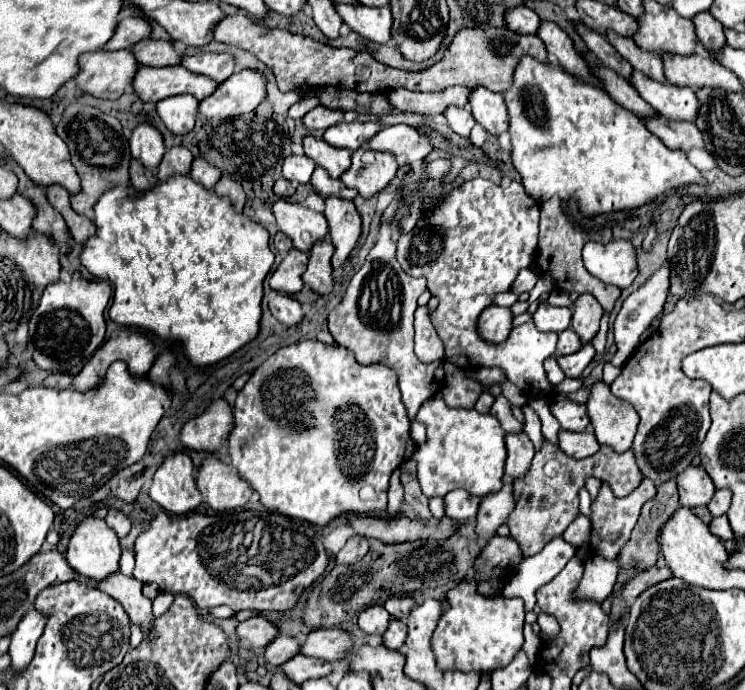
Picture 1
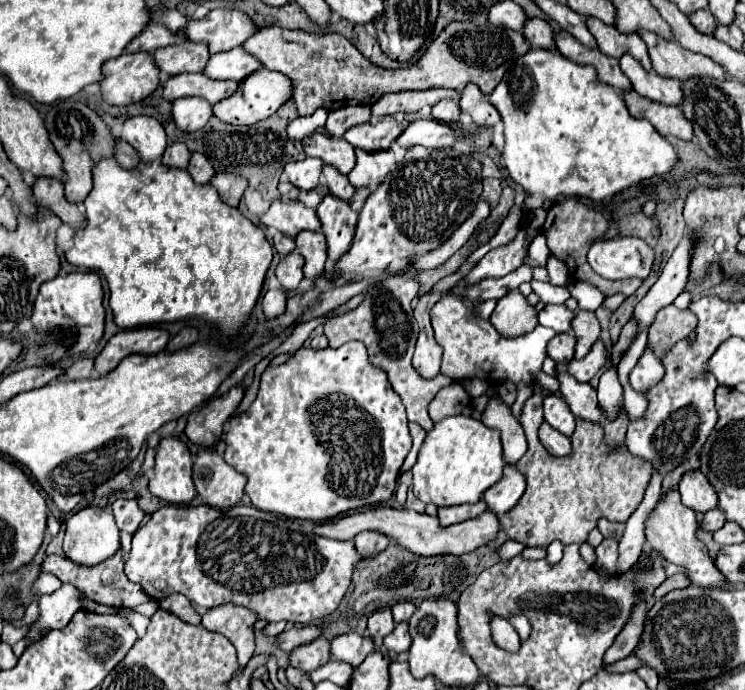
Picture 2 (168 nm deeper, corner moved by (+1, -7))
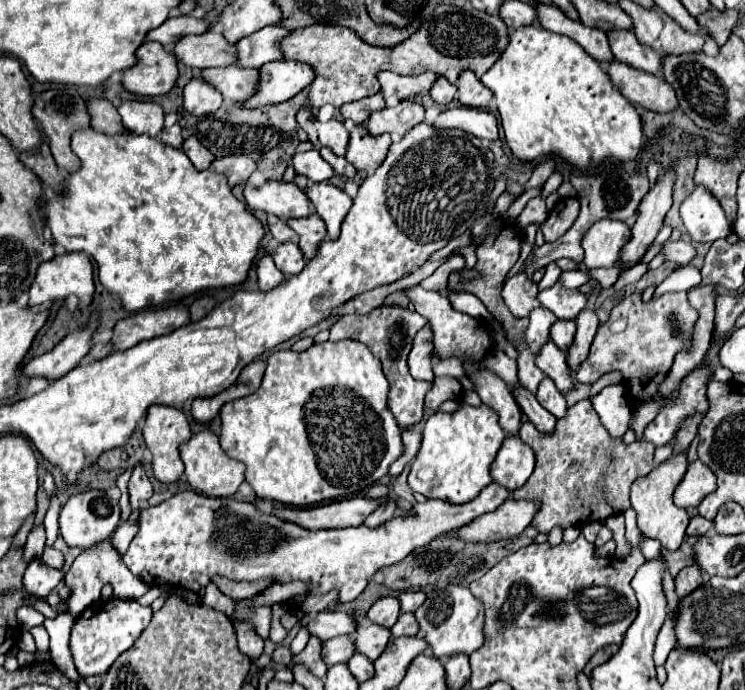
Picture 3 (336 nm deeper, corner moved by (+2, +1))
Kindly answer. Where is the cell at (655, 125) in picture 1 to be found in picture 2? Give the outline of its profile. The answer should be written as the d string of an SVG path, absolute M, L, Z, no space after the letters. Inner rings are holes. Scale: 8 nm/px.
M634 90L624 92L626 108L636 118L646 118L662 136L666 138L682 138L692 140L692 124L684 118L680 106L660 106L660 102L652 102L648 98L640 98Z

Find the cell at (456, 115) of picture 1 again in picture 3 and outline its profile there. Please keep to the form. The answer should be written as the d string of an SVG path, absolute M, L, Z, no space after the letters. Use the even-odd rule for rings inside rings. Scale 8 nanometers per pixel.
M439 76L429 94L431 94L431 98L433 98L437 104L445 106L445 104L449 104L449 102L455 98L455 92L457 92L457 88L455 88L451 82L447 82L447 78Z

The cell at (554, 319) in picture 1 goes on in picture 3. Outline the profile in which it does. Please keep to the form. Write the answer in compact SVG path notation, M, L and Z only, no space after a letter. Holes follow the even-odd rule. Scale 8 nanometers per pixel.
M555 284L539 292L539 302L543 308L551 310L559 320L573 320L585 308L587 296L579 290L567 290L561 284Z

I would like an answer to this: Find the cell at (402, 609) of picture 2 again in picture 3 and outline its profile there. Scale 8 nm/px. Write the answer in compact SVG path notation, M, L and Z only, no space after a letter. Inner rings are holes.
M417 590L417 592L401 592L399 594L399 602L401 602L401 610L403 612L415 612L423 602L425 602L425 592Z

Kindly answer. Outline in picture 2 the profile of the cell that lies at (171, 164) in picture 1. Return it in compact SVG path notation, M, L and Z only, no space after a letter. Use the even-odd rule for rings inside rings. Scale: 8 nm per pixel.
M172 142L170 146L166 146L164 154L162 154L162 164L164 166L174 166L174 168L186 168L190 160L190 152L186 148L184 142Z

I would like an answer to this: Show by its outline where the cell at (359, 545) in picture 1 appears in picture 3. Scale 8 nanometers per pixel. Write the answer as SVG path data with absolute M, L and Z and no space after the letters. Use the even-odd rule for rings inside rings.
M385 502L373 514L369 514L369 518L363 524L369 528L377 528L377 526L385 524L389 518L393 518L395 514L397 514L397 506L393 502Z

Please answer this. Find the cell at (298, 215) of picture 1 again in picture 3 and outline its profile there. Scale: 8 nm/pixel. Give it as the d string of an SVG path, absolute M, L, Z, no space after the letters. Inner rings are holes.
M275 180L263 184L261 188L245 186L245 202L251 210L263 210L279 216L281 220L307 218L311 214L311 202L303 190L295 184Z

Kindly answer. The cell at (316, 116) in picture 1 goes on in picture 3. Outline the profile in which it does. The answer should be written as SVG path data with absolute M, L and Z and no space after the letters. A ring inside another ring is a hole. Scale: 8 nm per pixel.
M377 92L375 96L367 96L363 100L343 104L339 110L341 110L341 116L345 120L353 120L355 124L363 124L373 112L383 110L383 108L385 108L385 100L383 100L381 92Z

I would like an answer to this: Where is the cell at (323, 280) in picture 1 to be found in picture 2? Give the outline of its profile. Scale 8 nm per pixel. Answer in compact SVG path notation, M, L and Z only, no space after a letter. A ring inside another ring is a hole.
M300 232L296 236L296 248L304 256L304 276L314 280L324 274L326 262L326 238L322 232Z

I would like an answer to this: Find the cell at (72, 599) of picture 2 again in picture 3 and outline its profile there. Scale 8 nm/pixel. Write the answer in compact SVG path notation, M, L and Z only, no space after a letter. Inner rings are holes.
M107 540L107 542L101 542L99 546L93 546L93 548L89 548L89 550L83 550L83 552L75 558L75 562L71 564L69 572L65 574L65 586L71 590L71 594L65 598L67 612L69 612L73 618L77 618L87 606L97 604L97 602L99 602L99 592L101 592L101 588L103 588L107 582L113 584L115 596L121 598L121 600L137 600L137 598L141 598L141 596L149 590L149 586L147 586L143 580L139 580L137 576L133 576L133 574L127 570L127 566L123 564L121 556L111 548L111 544L109 544L109 540Z

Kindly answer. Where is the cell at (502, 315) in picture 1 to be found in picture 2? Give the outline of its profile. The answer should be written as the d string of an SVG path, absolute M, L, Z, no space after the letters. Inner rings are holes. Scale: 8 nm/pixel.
M512 290L510 294L498 300L490 316L490 322L496 330L500 330L500 334L516 338L534 330L534 326L538 324L536 314L538 314L536 308L528 304L528 300L520 294L520 290Z

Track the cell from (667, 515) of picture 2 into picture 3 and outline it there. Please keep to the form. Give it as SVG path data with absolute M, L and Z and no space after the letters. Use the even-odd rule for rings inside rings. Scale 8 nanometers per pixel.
M677 454L671 460L655 466L651 474L647 474L647 478L639 478L639 482L631 486L631 504L637 512L639 530L647 538L657 538L661 546L667 550L679 550L679 546L683 544L687 524L689 524L687 512L673 504L673 492L685 474L685 468L687 468L687 456Z

